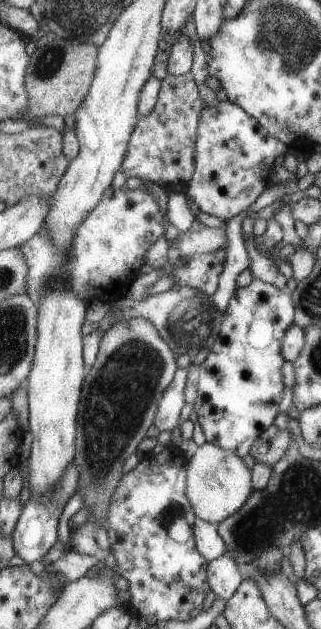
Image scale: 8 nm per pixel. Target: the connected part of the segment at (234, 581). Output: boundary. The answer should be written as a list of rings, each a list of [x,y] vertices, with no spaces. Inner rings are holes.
[[[227,554],[209,560],[207,564],[207,582],[211,591],[215,597],[221,597],[226,601],[244,578],[242,568]]]

